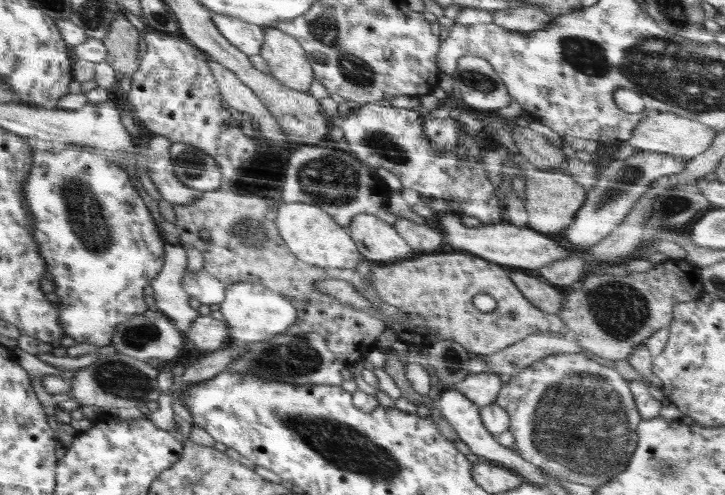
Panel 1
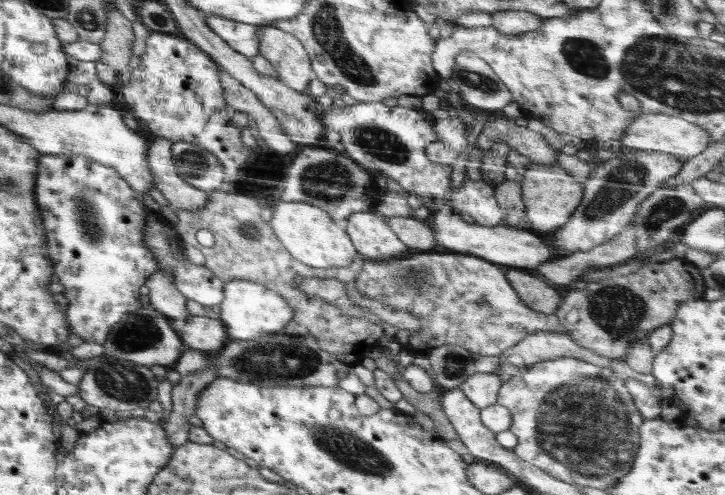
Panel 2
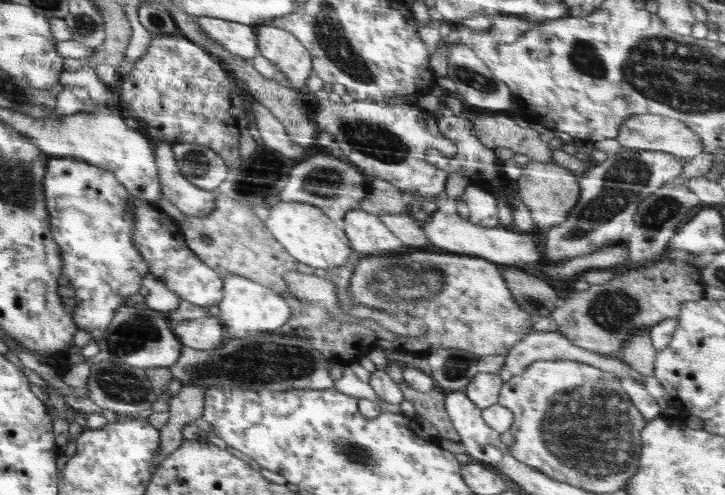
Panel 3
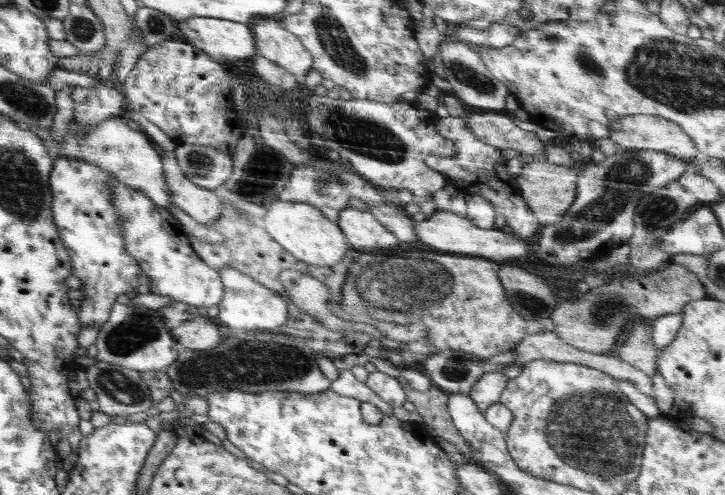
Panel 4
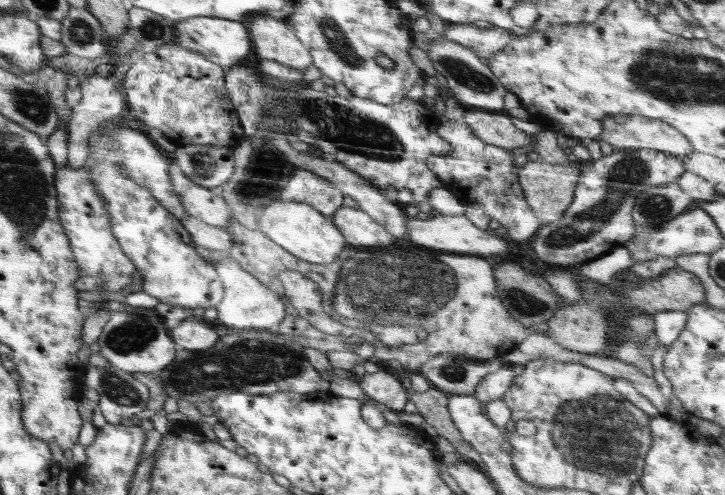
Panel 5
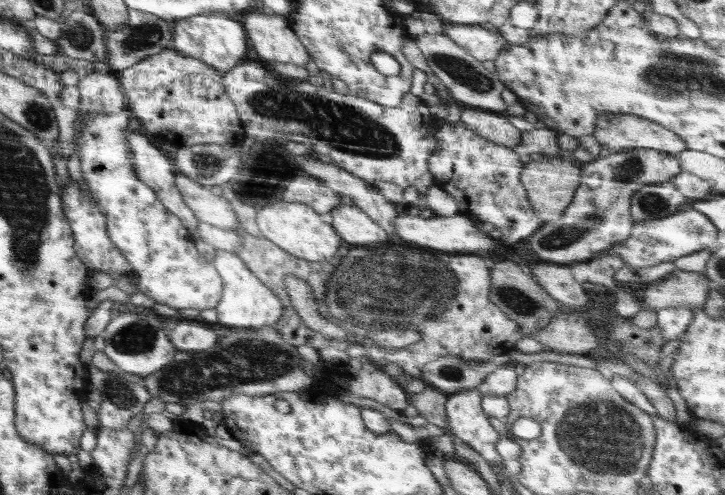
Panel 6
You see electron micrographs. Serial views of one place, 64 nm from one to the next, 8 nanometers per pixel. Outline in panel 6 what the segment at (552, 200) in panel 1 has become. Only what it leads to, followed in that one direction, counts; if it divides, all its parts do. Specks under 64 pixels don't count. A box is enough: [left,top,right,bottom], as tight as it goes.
[520,161,580,224]

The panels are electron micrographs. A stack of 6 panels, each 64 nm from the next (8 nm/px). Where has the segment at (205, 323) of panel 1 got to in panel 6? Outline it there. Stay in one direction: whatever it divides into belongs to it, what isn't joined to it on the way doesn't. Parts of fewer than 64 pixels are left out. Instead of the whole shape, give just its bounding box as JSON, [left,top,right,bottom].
[168,322,220,352]

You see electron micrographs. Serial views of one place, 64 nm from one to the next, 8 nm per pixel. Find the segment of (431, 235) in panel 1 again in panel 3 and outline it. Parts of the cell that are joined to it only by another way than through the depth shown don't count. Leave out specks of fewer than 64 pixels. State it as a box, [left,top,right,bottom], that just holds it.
[380,214,428,246]

